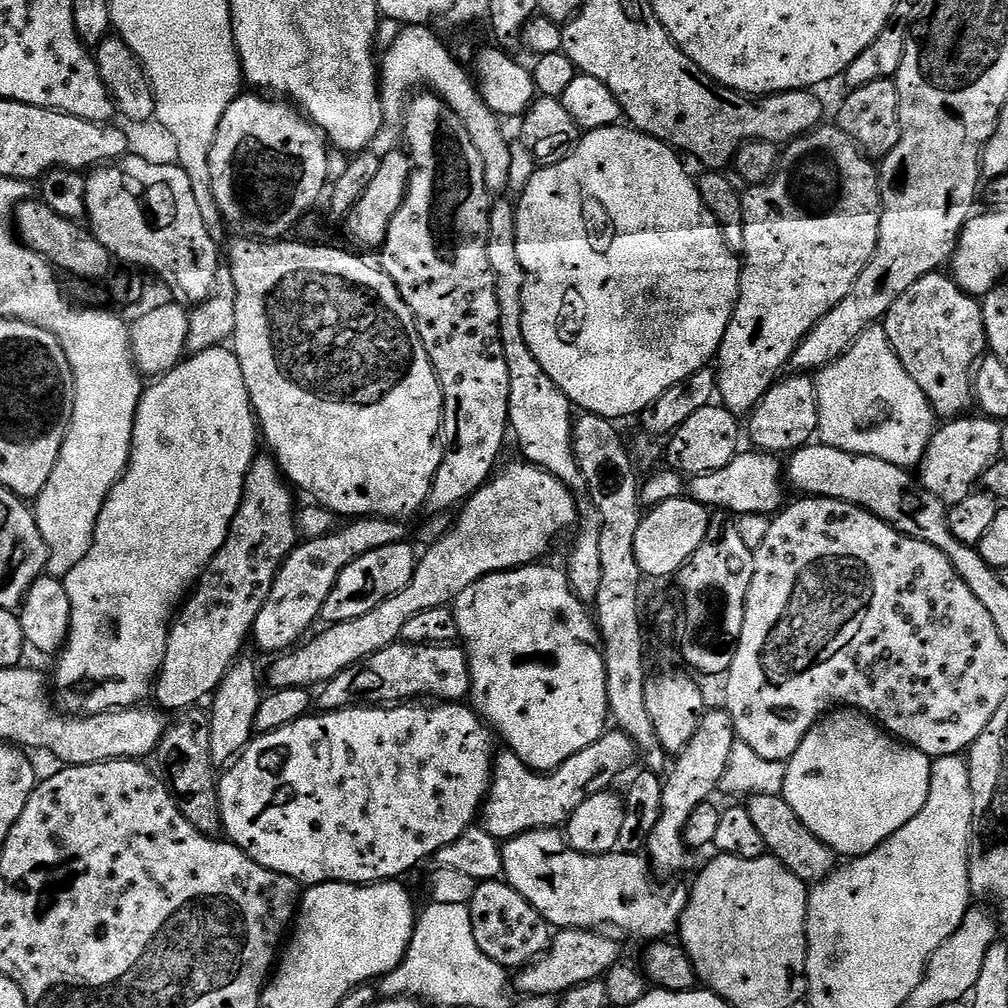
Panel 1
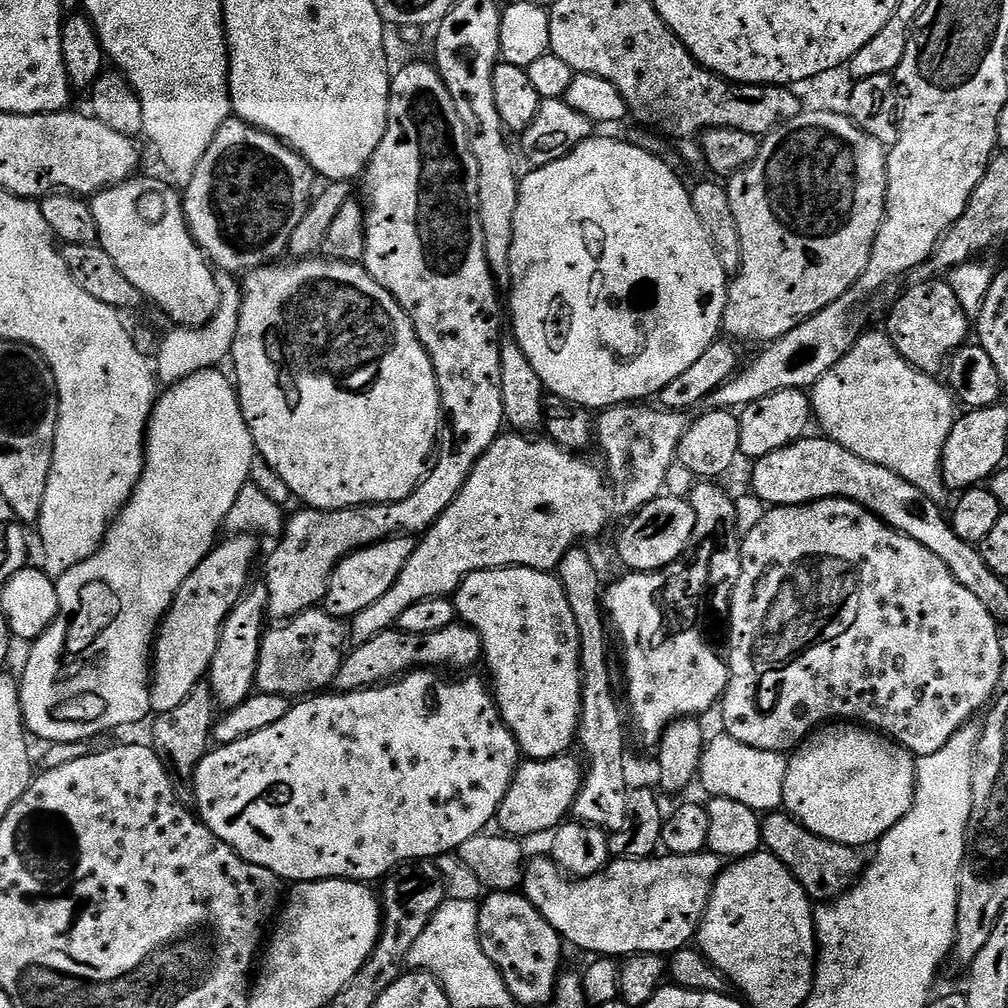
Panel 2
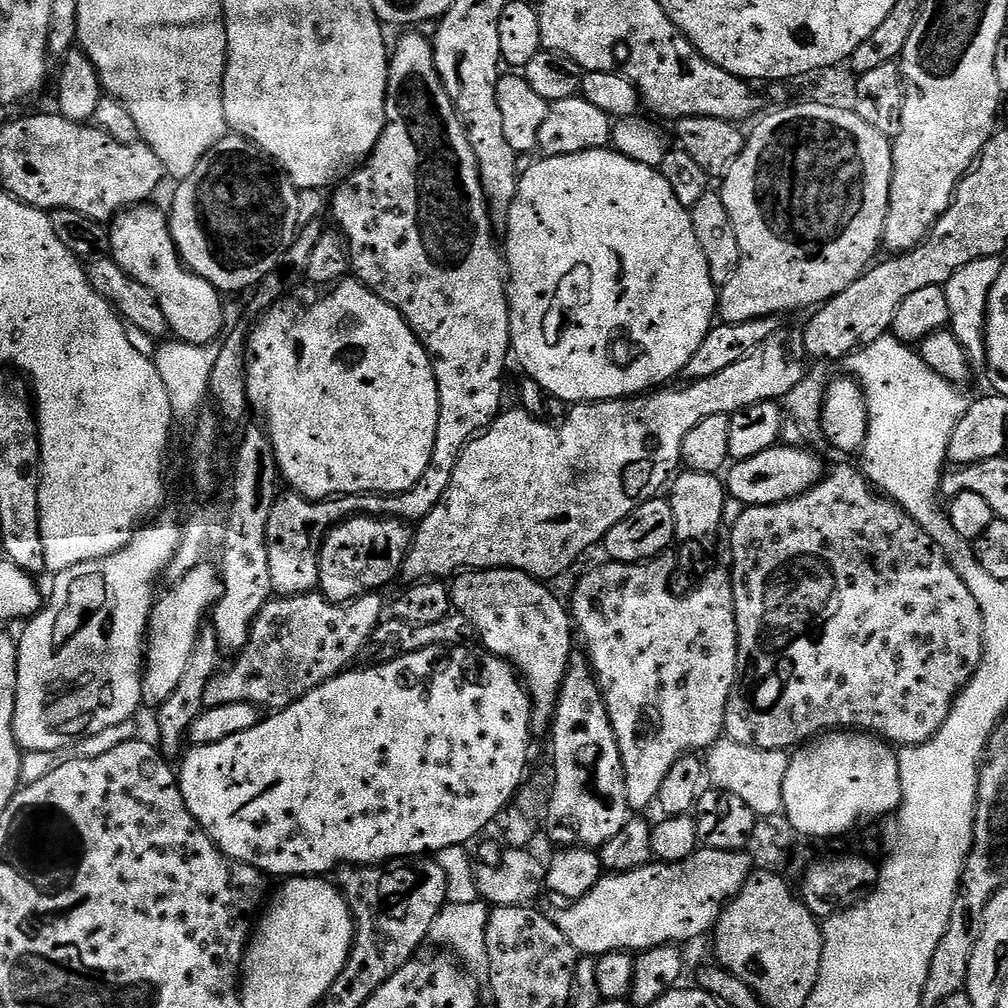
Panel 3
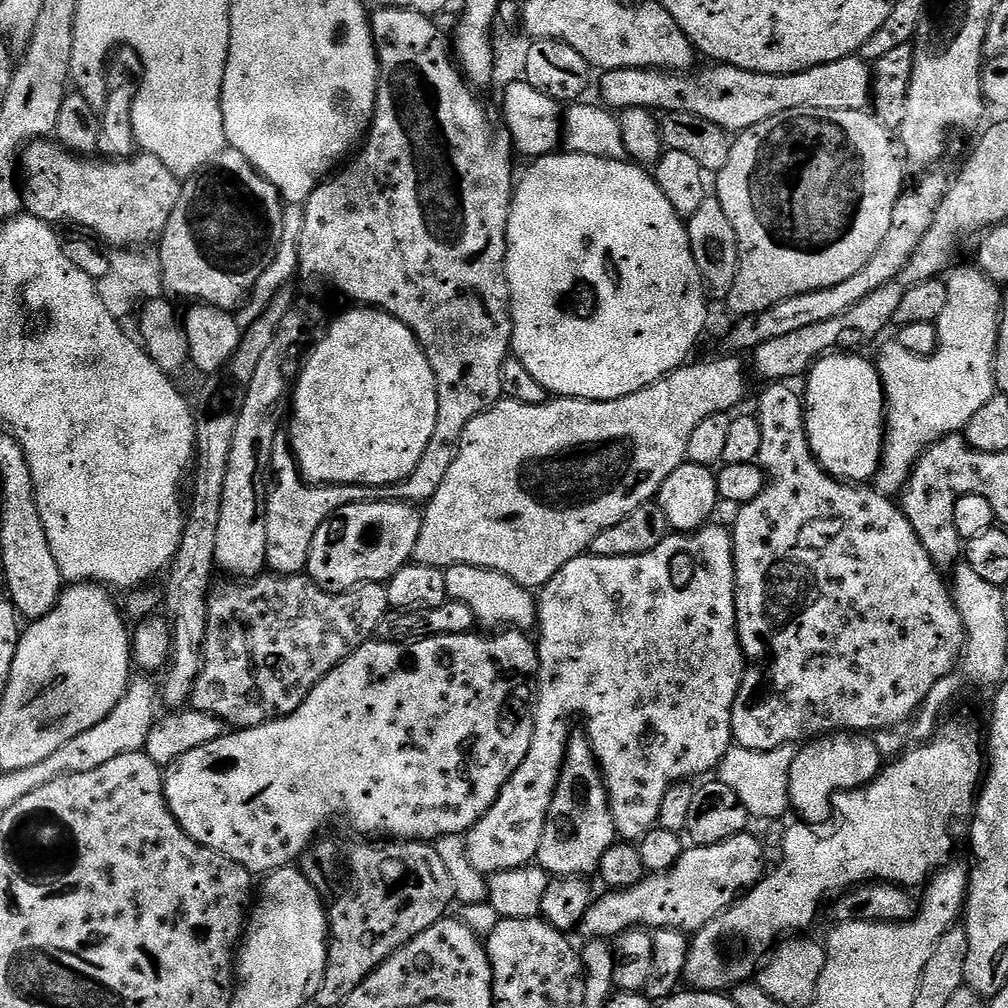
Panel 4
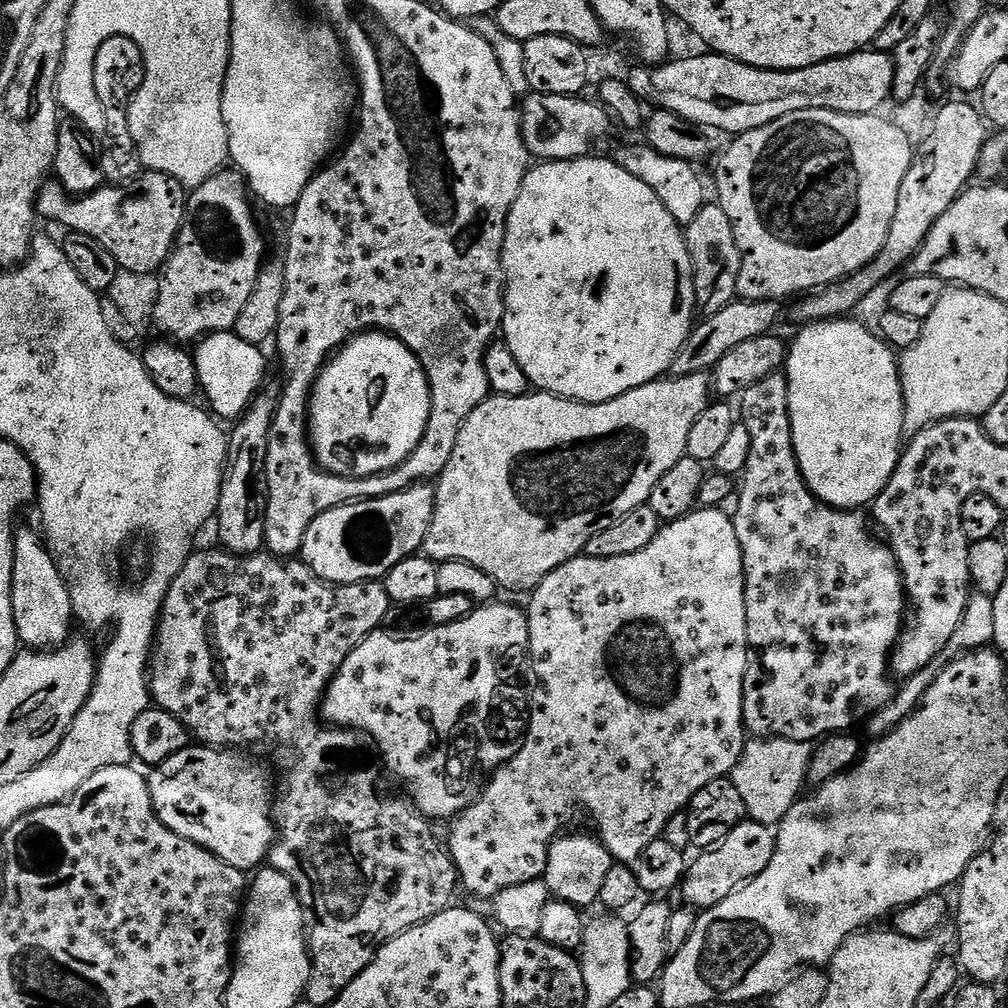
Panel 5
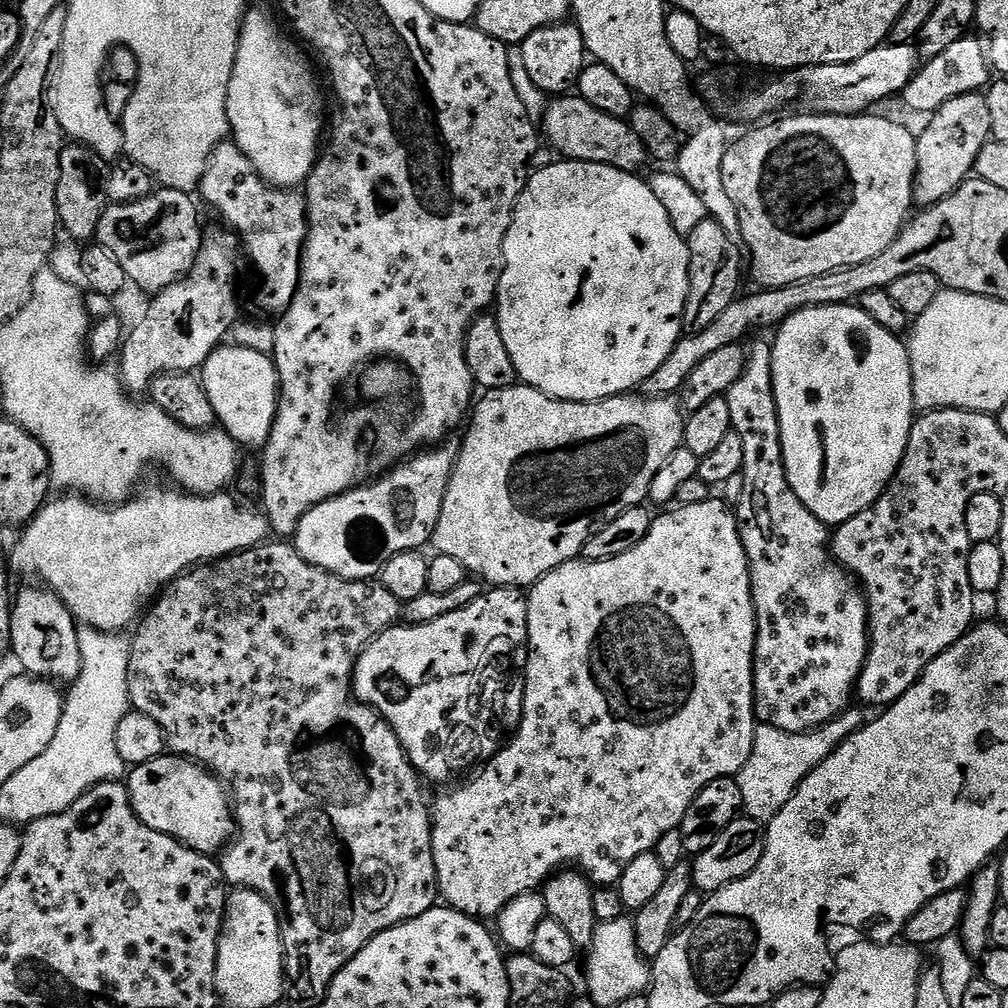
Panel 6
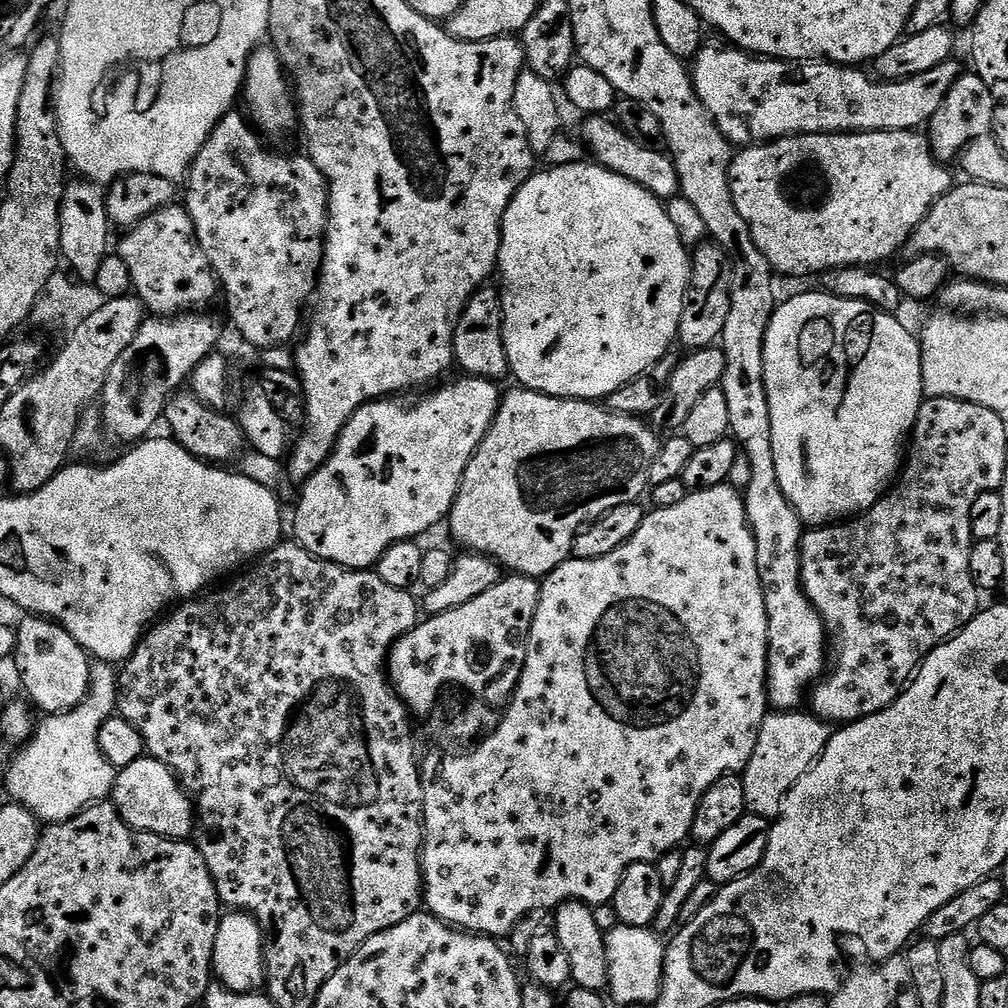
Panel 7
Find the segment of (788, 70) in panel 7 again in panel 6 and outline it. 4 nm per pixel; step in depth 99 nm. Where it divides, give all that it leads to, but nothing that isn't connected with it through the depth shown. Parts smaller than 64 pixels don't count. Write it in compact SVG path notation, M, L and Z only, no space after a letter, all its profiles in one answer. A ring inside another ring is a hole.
M972 34L964 36L958 42L954 42L954 46L942 50L938 58L927 61L921 67L902 93L902 101L904 100L910 111L931 114L946 106L946 102L951 102L953 98L962 98L962 94L987 89L990 83L990 61L986 55L985 45L981 41L979 44L974 37Z

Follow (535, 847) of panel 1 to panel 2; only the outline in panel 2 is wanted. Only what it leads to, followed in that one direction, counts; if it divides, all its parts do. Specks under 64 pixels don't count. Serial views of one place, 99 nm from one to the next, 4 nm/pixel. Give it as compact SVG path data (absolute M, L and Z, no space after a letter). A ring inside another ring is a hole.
M705 850L685 856L657 854L646 860L616 858L598 874L586 880L577 880L561 872L558 865L544 855L527 861L522 895L539 910L546 922L550 922L550 926L554 926L560 939L571 947L573 944L584 952L596 952L592 954L600 958L627 958L637 956L639 952L671 954L693 943L721 871L721 857Z

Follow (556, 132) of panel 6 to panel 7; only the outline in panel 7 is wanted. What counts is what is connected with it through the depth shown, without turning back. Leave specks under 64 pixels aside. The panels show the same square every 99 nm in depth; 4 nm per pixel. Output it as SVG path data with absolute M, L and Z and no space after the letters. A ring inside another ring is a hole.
M589 115L584 121L582 140L587 151L596 155L593 156L595 163L622 178L630 178L630 182L642 186L642 190L654 194L662 202L676 199L680 190L680 179L676 167L672 165L671 156L661 149L660 153L656 146L645 146L641 141L630 138L616 125L615 119L607 115Z

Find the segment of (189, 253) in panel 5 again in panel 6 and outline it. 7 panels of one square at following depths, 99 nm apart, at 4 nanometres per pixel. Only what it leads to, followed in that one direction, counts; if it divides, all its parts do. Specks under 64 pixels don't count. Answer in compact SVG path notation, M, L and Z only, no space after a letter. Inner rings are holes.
M223 227L220 228L212 228L209 230L209 232L207 229L207 231L201 235L198 258L194 262L192 269L190 269L186 275L180 277L176 283L172 284L166 290L155 293L155 295L151 297L152 305L150 306L150 311L147 313L147 319L143 320L143 324L140 324L138 330L135 330L132 336L127 337L127 339L123 341L122 347L118 352L118 359L120 358L120 364L118 363L118 371L120 373L120 380L124 383L124 387L128 389L129 393L147 393L152 387L152 381L155 380L156 377L161 376L163 372L195 373L197 370L203 368L206 358L210 358L210 354L213 352L213 350L221 347L221 345L225 343L224 335L227 337L238 323L238 317L236 317L236 248L238 252L238 240L231 231L225 230Z

